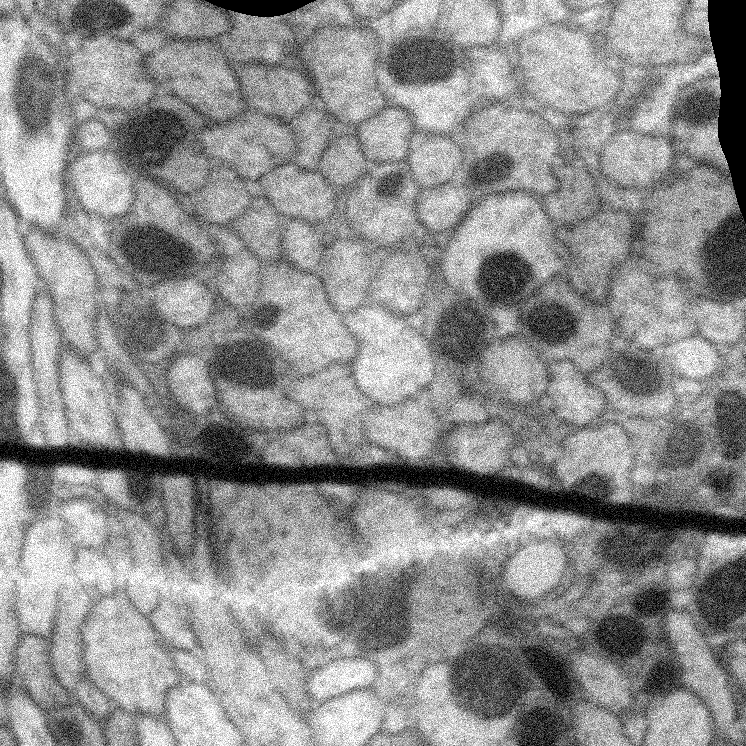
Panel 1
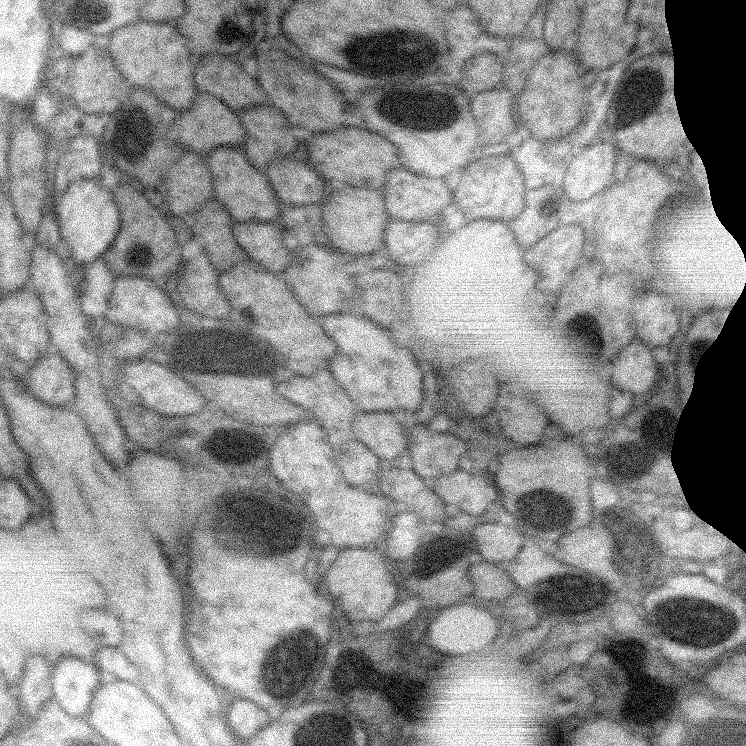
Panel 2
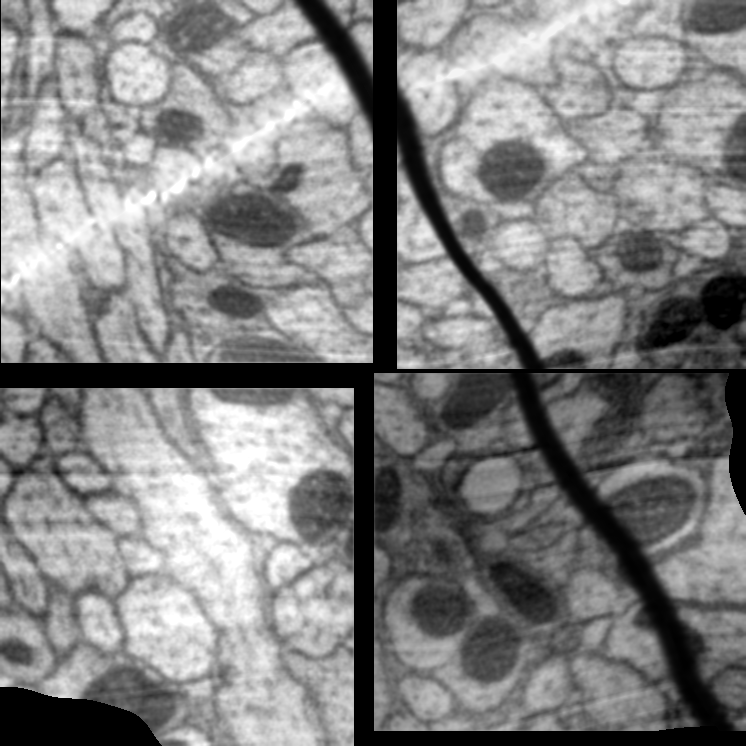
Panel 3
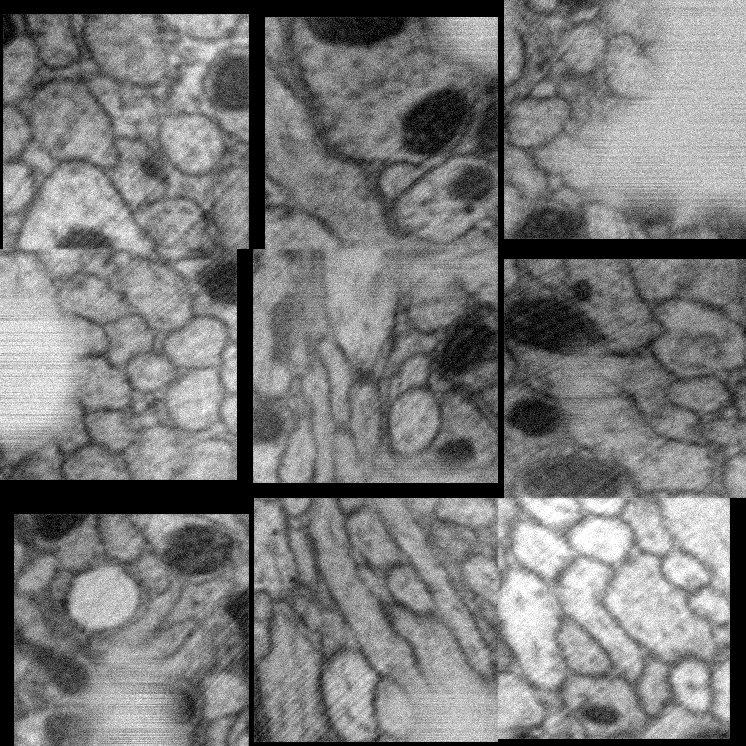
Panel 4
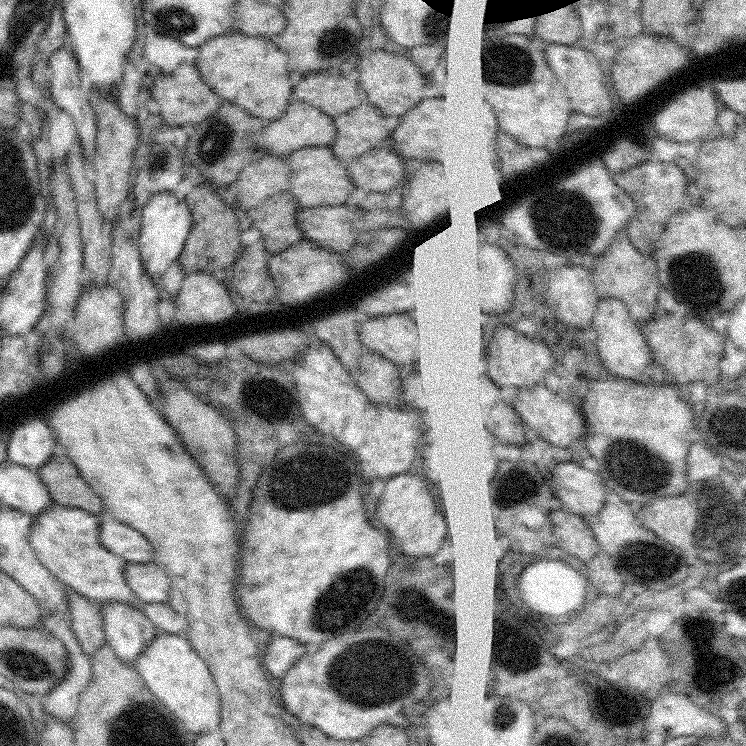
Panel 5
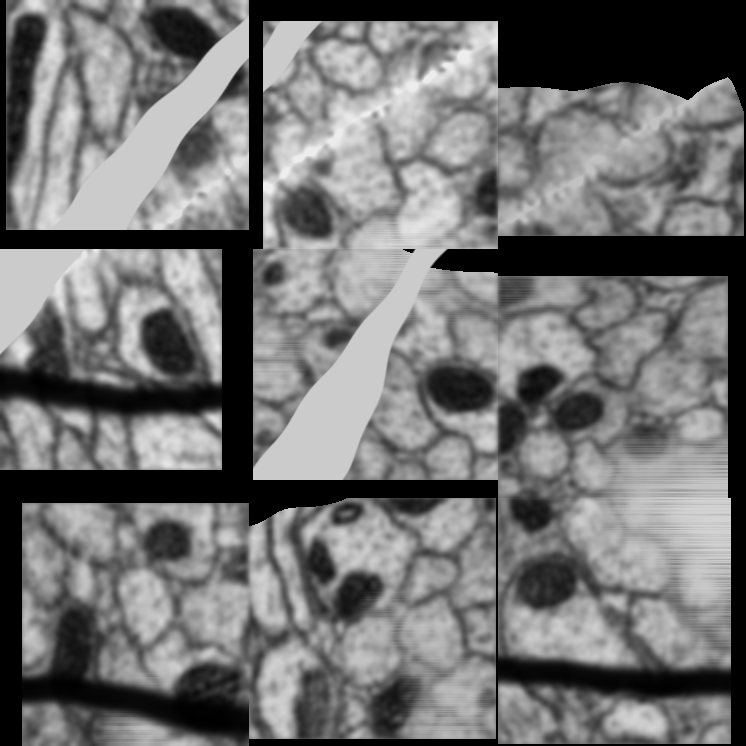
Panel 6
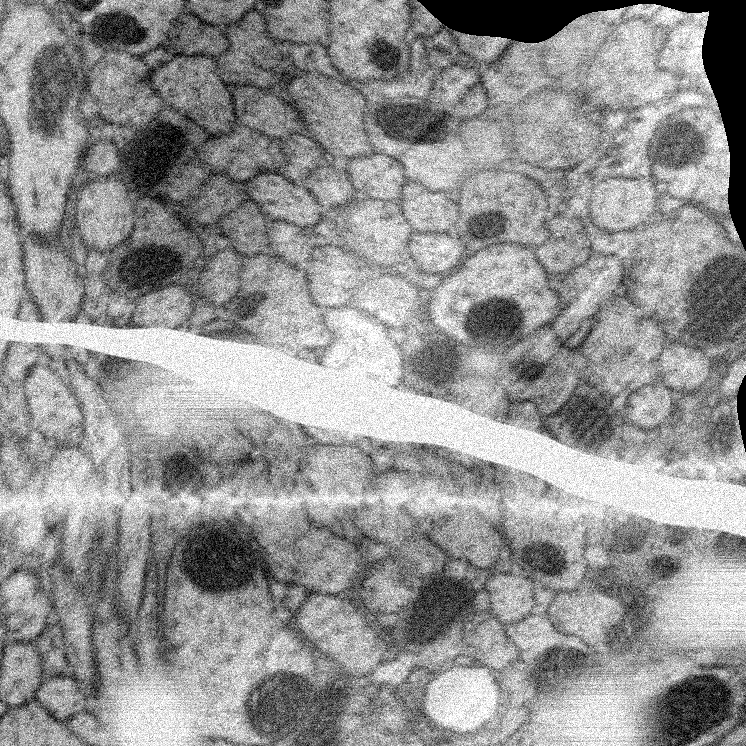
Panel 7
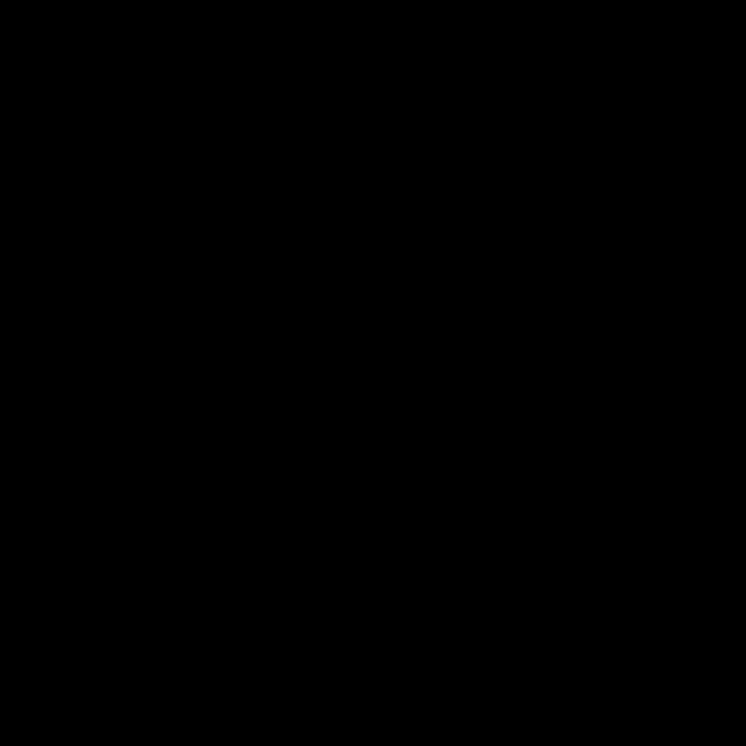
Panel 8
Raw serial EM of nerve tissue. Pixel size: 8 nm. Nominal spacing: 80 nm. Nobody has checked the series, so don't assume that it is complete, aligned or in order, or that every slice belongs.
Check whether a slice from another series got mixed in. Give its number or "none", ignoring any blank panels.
none

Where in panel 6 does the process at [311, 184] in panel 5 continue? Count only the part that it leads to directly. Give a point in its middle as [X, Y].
[355, 65]

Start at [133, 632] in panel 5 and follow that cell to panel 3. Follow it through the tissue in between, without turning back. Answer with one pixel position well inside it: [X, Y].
[101, 625]

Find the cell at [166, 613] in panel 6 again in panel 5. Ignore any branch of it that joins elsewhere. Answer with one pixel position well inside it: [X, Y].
[582, 491]

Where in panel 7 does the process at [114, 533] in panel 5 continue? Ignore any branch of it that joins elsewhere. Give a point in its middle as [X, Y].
[65, 699]

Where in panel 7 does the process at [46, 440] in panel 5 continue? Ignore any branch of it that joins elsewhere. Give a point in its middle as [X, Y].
[27, 616]

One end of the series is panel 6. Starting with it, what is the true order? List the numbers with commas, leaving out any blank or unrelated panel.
6, 1, 7, 3, 4, 2, 5

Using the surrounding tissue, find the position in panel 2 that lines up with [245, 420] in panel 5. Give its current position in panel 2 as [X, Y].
[200, 465]

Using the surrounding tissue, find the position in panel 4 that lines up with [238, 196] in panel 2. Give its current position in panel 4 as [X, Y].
[92, 392]

